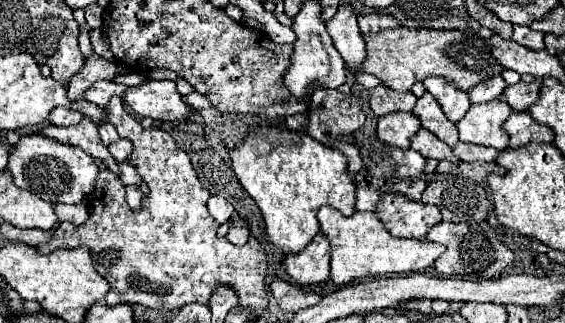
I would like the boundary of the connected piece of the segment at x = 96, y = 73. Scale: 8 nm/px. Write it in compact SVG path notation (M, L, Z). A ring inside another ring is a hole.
M92 54L86 58L86 64L84 68L74 74L74 78L70 80L68 84L68 96L70 100L82 100L82 92L86 88L90 88L90 84L94 84L96 80L110 80L114 78L118 72L116 72L116 64L112 62L106 62L104 58Z

